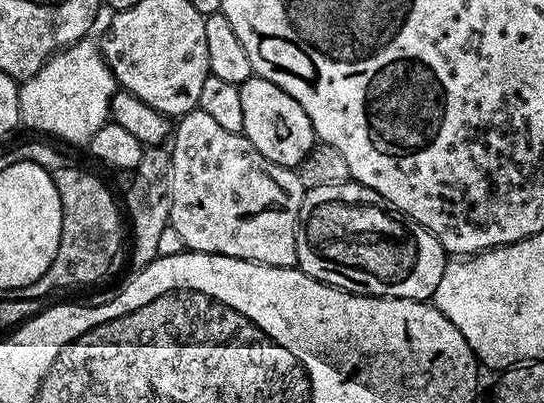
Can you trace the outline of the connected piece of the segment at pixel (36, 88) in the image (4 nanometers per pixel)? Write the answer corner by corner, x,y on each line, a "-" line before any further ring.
84,39
54,53
41,67
41,71
37,71
37,75
19,85
19,120
24,126
27,124
39,133
52,133
63,141
86,146
93,139
93,135
97,135
97,131
101,131
101,127
108,124
111,100
116,88
115,76
107,66
102,48
96,42
94,45
91,39

